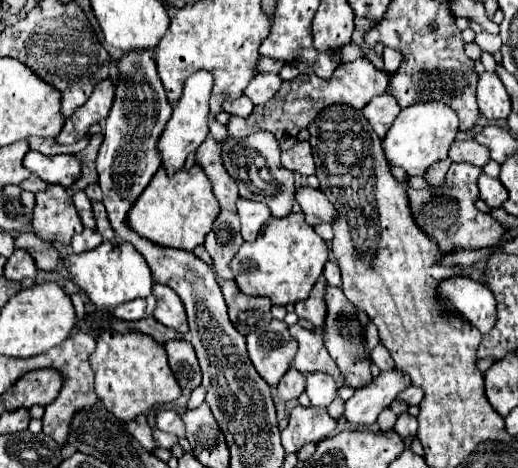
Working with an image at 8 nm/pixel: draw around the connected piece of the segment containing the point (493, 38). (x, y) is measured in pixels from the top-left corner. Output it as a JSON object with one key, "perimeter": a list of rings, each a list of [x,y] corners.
{"perimeter":[[[481,32],[481,34],[475,36],[475,44],[477,44],[483,52],[495,54],[495,52],[499,52],[499,48],[501,48],[501,38],[499,38],[499,34]]]}

